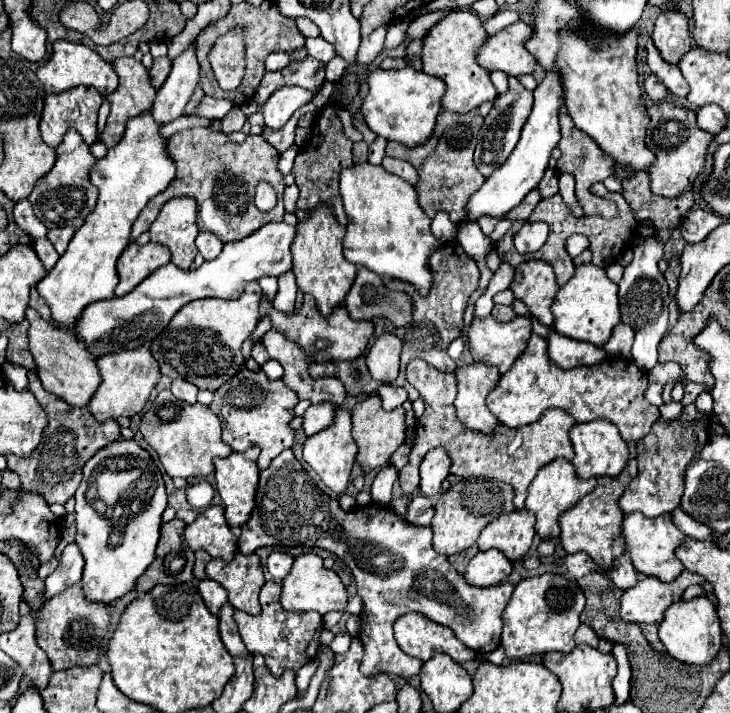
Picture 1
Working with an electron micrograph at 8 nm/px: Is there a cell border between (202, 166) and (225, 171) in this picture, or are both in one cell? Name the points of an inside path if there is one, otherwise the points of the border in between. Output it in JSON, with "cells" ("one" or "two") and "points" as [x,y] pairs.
{"cells":"one","points":[[213,166]]}

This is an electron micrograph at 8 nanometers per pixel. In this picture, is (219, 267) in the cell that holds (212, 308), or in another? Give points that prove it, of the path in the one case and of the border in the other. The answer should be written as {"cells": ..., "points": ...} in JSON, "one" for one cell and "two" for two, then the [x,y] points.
{"cells":"two","points":[[174,317],[182,306],[189,304],[192,300],[211,297],[235,300],[242,294],[245,285],[257,281]]}

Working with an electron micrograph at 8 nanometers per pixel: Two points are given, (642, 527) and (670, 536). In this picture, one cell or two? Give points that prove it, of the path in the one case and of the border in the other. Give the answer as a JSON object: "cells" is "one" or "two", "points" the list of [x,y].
{"cells":"one","points":[[652,541]]}

